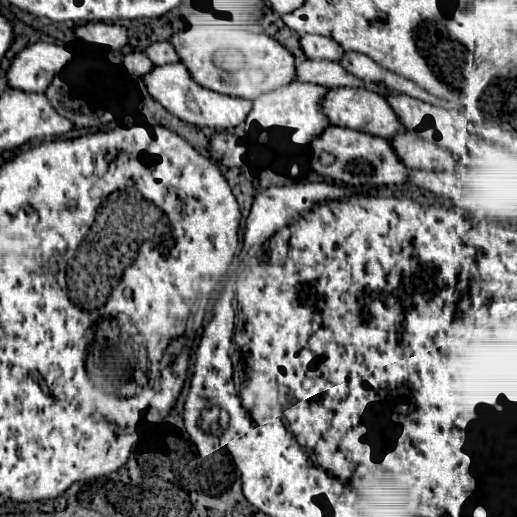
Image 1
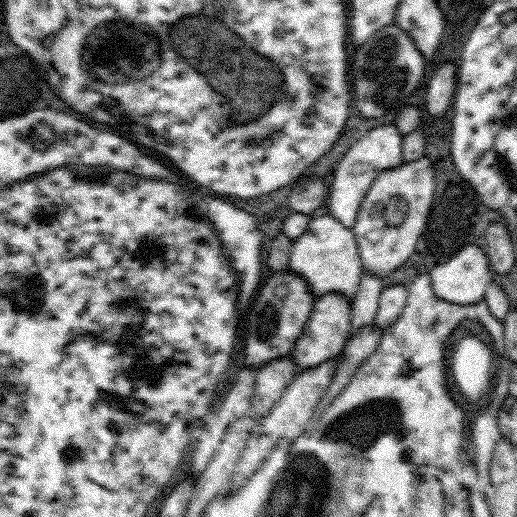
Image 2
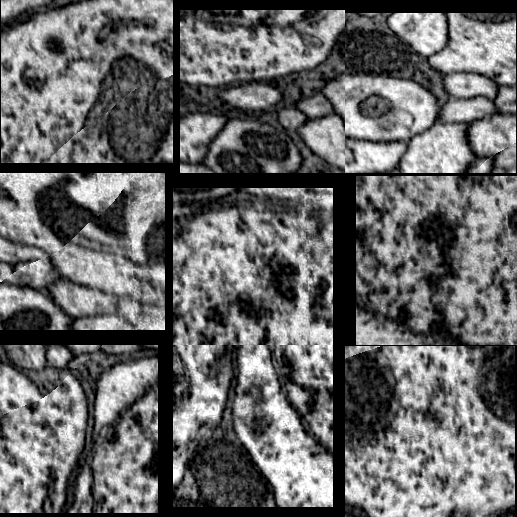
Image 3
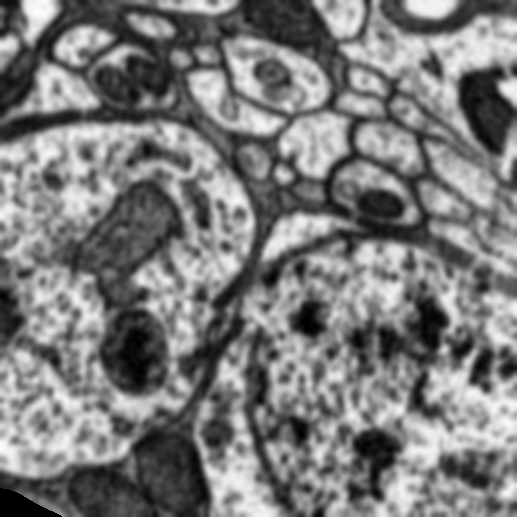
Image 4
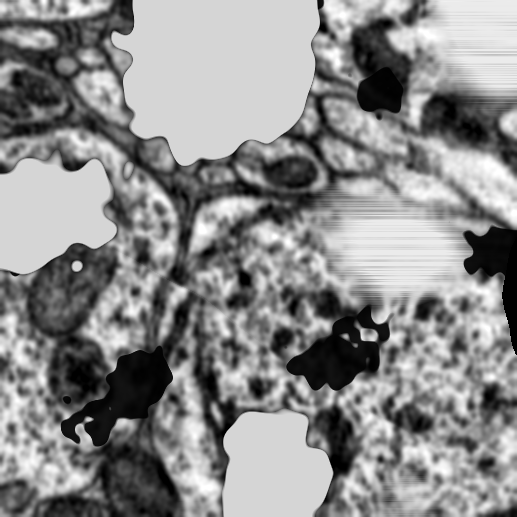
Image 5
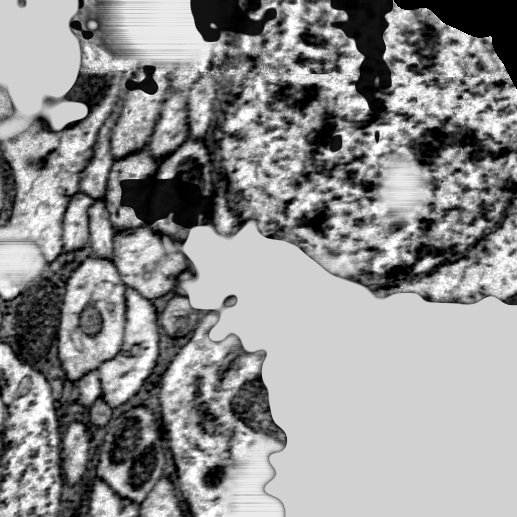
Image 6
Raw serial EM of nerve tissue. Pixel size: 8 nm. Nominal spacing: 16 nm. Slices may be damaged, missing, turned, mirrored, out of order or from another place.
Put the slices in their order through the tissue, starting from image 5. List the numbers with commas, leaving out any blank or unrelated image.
5, 6, 3, 4, 2, 1

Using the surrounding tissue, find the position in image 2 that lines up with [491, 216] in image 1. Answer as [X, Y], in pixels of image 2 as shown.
[196, 445]

